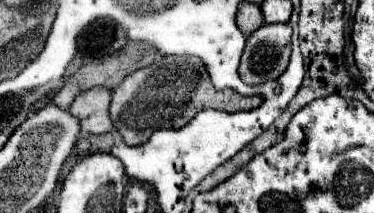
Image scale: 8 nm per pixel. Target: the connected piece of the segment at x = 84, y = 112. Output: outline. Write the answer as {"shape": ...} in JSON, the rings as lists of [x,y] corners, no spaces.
{"shape":[[[95,86],[81,92],[69,110],[81,118],[83,132],[105,134],[113,130],[109,104],[111,104],[111,90],[105,86]]]}

